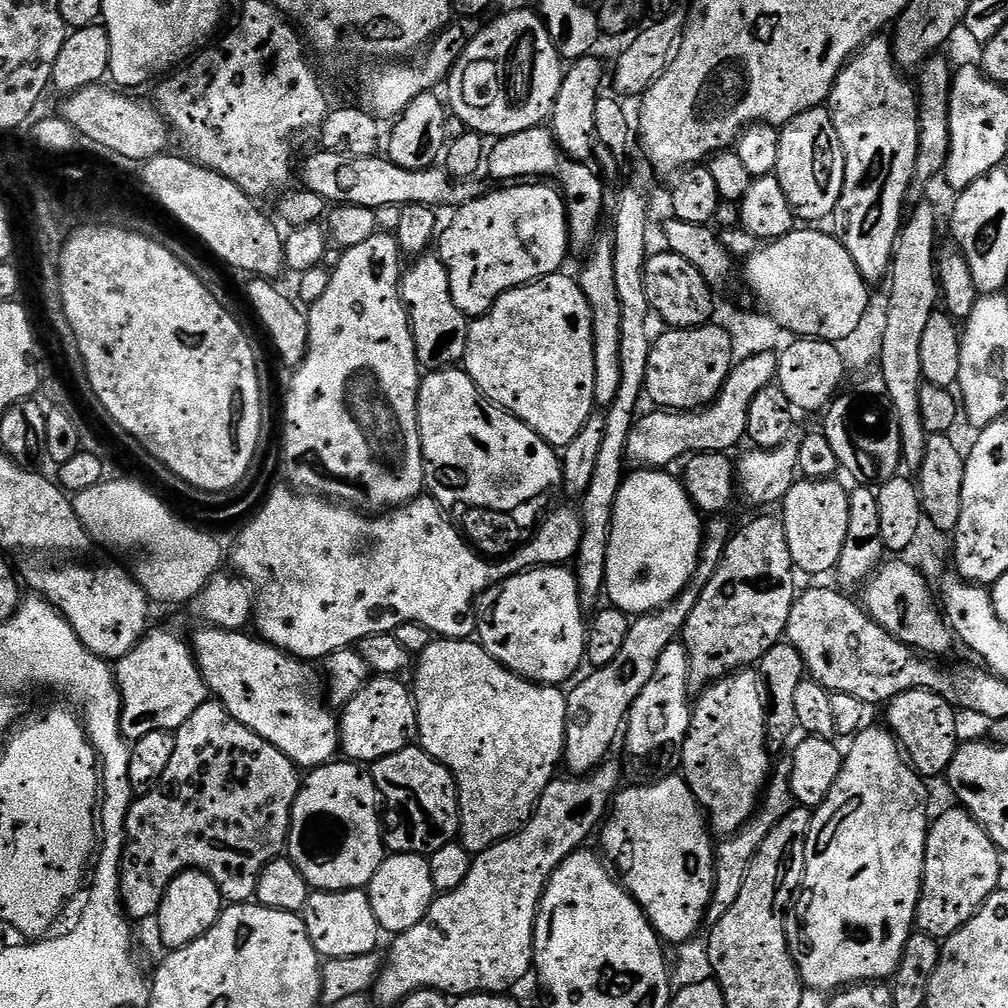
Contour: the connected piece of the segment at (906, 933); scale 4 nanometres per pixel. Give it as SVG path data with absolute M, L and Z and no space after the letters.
M861 727L855 736L851 737L852 749L843 753L844 764L840 768L840 777L834 782L828 799L812 813L810 830L806 838L806 854L804 855L804 883L791 905L786 916L786 931L788 933L788 953L792 955L805 989L831 994L850 984L865 982L884 982L895 976L898 962L902 958L902 950L912 937L916 922L916 907L920 901L920 888L924 885L924 855L930 827L930 816L924 813L924 784L915 768L898 751L896 737L887 727Z

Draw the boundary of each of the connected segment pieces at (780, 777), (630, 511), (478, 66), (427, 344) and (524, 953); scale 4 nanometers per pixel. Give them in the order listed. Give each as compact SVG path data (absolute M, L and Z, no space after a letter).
M788 762L778 765L777 768L775 765L774 771L768 777L768 783L756 811L733 836L723 837L715 845L716 879L712 886L712 900L708 903L706 913L709 921L720 920L722 914L726 914L730 906L734 906L734 901L738 899L738 894L742 890L742 882L746 882L746 874L750 870L752 859L756 857L756 852L762 846L762 842L766 842L766 834L770 834L770 830L774 830L774 826L782 822L782 818L786 818L786 814L794 807L790 786L791 769L792 765Z
M641 467L627 473L618 490L618 502L614 506L610 546L606 558L606 578L604 586L611 607L621 608L633 617L643 616L645 612L656 612L676 597L692 583L696 567L700 561L700 547L704 544L705 525L688 491L679 479L671 476L671 471Z
M535 11L508 12L498 17L493 24L485 28L483 25L464 53L457 58L446 81L446 100L451 115L462 121L465 129L478 132L485 138L513 136L522 130L539 128L551 117L565 71L565 61L560 59L560 51L554 46L539 15Z
M425 254L409 264L412 265L409 268L407 265L400 282L400 297L404 299L408 321L412 323L416 360L424 370L459 365L466 354L470 320L462 314L462 310L458 310L458 306L454 306L446 266L436 254Z
M605 762L591 774L576 774L572 780L560 780L561 778L553 778L546 786L546 790L540 795L540 800L536 803L536 810L532 813L532 817L528 819L527 824L520 829L519 832L513 832L511 836L507 836L505 840L501 840L499 844L490 846L484 852L479 853L473 859L470 866L470 874L466 874L466 882L462 882L462 886L458 886L458 890L450 890L443 894L437 895L432 901L431 906L426 910L426 914L422 918L422 922L418 922L418 926L410 926L410 930L399 933L395 937L396 940L392 944L392 953L387 953L386 963L380 971L380 977L376 980L374 989L374 997L380 1004L399 1005L400 1001L405 1000L411 992L416 992L420 988L433 988L444 993L449 998L459 998L462 996L474 996L477 992L490 992L493 994L504 994L512 988L527 972L533 971L532 962L532 935L536 929L536 908L540 904L540 895L544 892L545 886L548 884L552 872L561 864L571 852L577 851L581 847L580 844L592 831L595 833L601 827L602 821L605 819L606 813L610 808L610 794L615 793L621 787L620 784L620 768L613 762Z

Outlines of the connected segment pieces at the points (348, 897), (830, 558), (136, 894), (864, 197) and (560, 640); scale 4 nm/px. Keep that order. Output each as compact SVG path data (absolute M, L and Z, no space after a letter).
M351 888L341 892L309 891L308 901L302 913L306 934L310 934L310 942L316 953L322 958L337 960L338 958L354 958L354 954L370 954L377 951L382 929L378 918L374 918L374 906L370 906L367 891L362 888Z
M797 479L790 491L784 495L782 501L782 519L786 530L786 542L790 550L790 558L797 569L806 571L811 575L831 573L840 561L842 546L846 546L846 530L850 526L849 489L839 484L839 479L805 480Z
M209 702L198 706L198 710L194 710L194 714L190 714L190 718L186 718L186 722L182 722L182 726L176 729L175 734L174 754L170 757L170 766L166 766L166 774L162 774L162 778L157 782L155 788L137 795L133 799L124 823L124 856L120 859L120 900L124 904L125 913L133 921L144 920L147 916L148 919L155 917L156 913L160 911L160 903L170 882L174 882L174 878L181 872L193 870L206 873L216 883L220 895L228 904L249 903L255 897L258 878L264 867L285 851L288 829L292 826L292 807L296 801L296 795L300 792L302 776L292 760L286 758L286 754L282 754L282 750L278 750L278 746L270 746L270 742L266 742L261 736L254 734L254 730L242 726L242 722L235 720L219 702Z
M877 34L866 41L845 64L826 101L826 107L832 114L834 130L838 130L844 151L844 185L836 209L832 211L830 224L836 227L836 239L842 242L842 246L846 246L862 278L869 282L880 280L883 276L885 279L889 275L892 254L896 251L896 239L900 236L902 221L906 216L904 199L908 196L908 187L913 187L916 159L920 153L918 92L900 76L903 75L892 56L891 39Z
M564 566L529 568L516 576L507 576L499 584L485 590L475 601L475 635L487 652L515 676L530 680L533 684L564 686L564 683L585 663L584 641L586 639L585 605L580 602L576 585L576 573Z

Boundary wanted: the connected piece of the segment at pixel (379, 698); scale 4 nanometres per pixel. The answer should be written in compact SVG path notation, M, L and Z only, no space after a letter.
M376 676L369 679L358 694L338 716L340 752L349 761L371 766L398 750L409 747L417 735L416 702L411 687L394 676Z

